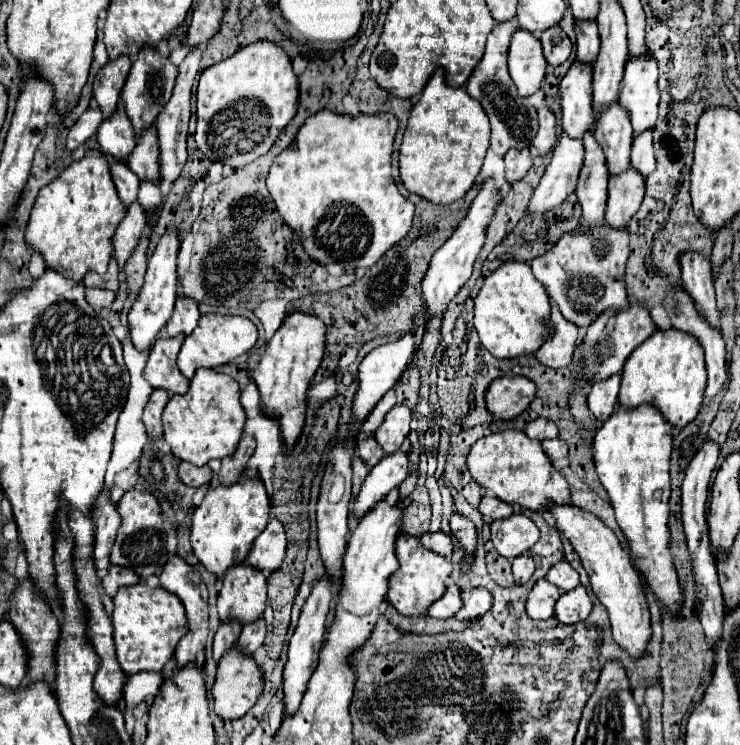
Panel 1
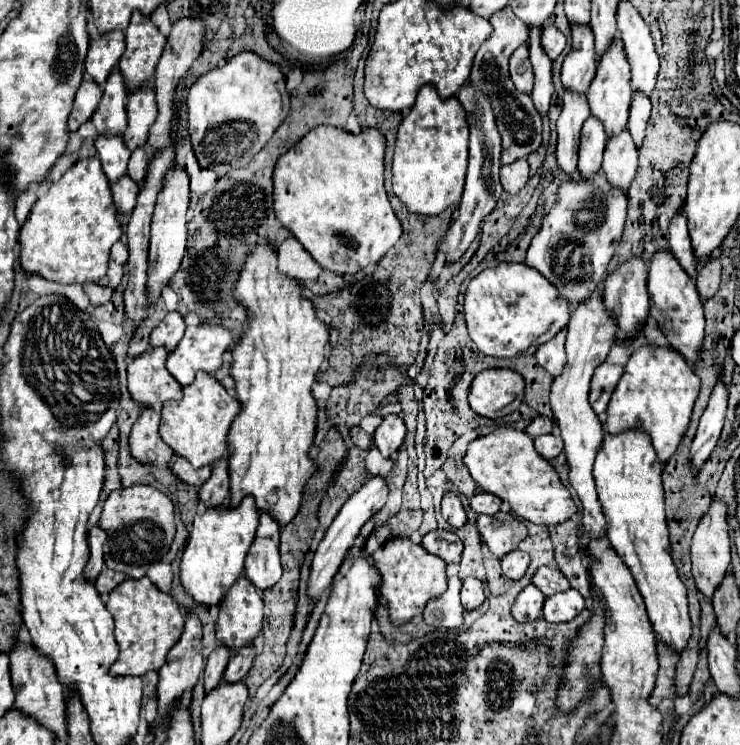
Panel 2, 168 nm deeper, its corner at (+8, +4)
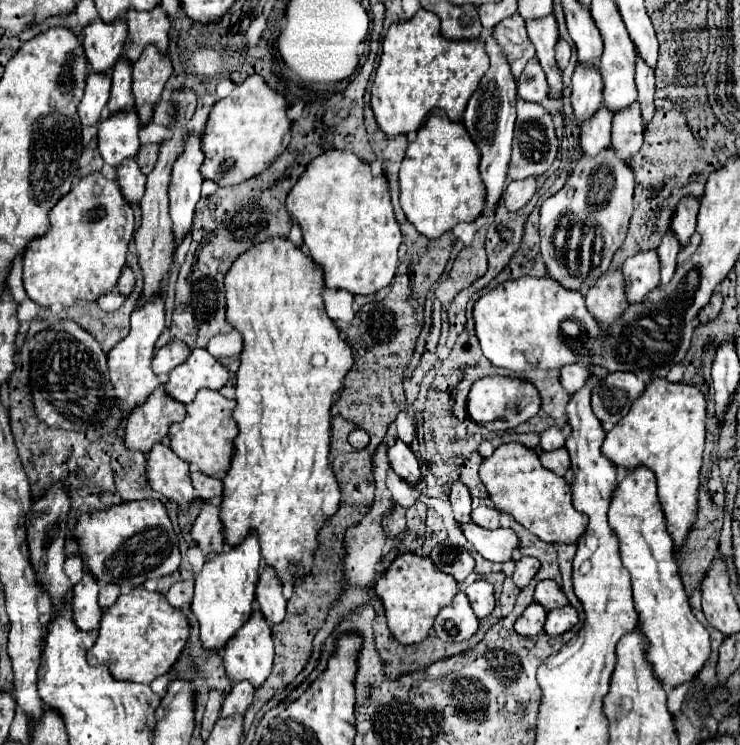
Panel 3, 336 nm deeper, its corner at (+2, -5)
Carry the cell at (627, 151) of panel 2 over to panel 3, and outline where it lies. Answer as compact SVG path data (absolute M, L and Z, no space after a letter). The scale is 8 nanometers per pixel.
M632 102L626 110L618 110L612 122L612 146L622 160L630 160L642 146L644 134L642 110L638 102Z

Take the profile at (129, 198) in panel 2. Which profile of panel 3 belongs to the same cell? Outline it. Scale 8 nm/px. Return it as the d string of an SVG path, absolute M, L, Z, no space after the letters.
M130 158L130 162L122 162L122 166L118 166L118 184L128 202L140 202L144 194L146 176L138 168L136 158Z

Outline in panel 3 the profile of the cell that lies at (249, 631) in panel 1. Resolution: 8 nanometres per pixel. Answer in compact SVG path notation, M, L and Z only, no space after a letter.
M240 682L232 688L230 694L226 694L224 702L222 702L222 718L234 716L234 714L244 714L248 710L248 706L252 704L252 696L254 696L254 686L250 686L250 682Z

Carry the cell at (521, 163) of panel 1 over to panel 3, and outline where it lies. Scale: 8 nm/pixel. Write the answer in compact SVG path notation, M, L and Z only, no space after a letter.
M526 178L526 180L520 180L520 182L508 182L504 196L502 196L504 206L510 212L516 212L530 202L534 192L536 192L536 178Z

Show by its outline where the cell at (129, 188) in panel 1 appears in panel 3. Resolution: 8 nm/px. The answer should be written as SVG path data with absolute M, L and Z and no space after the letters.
M134 108L126 110L126 114L118 114L118 118L104 118L98 126L98 150L110 166L118 166L122 160L136 156L140 118Z

